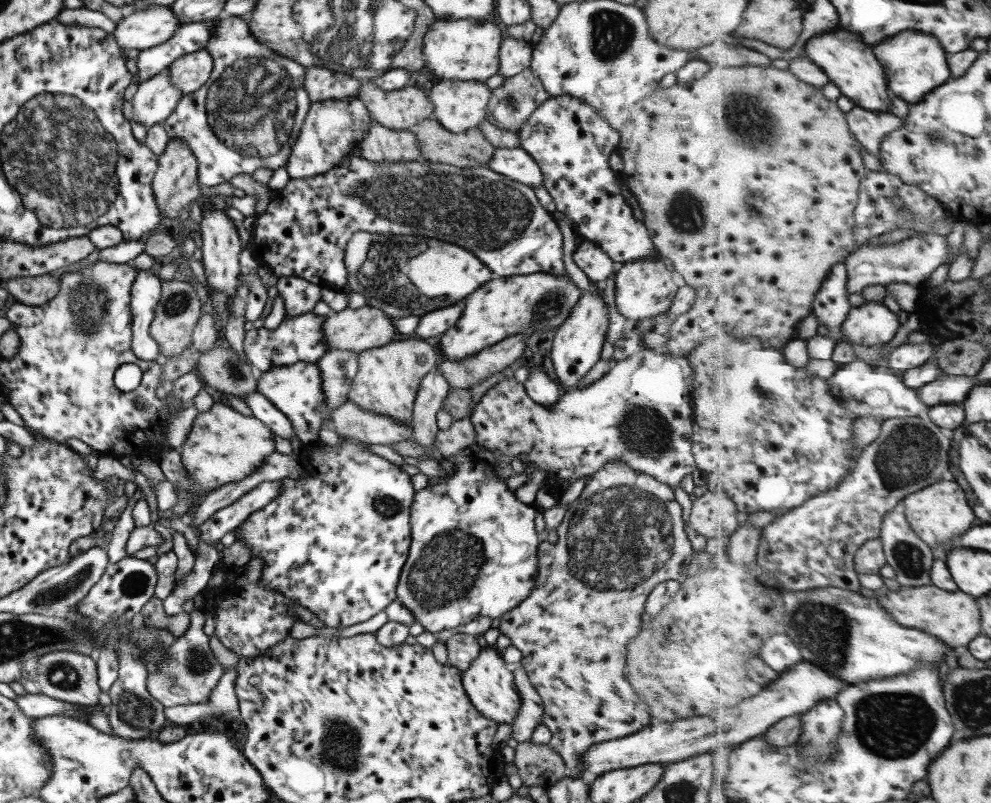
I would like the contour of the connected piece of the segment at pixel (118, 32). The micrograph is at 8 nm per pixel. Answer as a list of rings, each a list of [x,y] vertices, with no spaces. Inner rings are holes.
[[[141,6],[119,19],[111,33],[119,48],[142,51],[167,41],[181,23],[171,6]]]

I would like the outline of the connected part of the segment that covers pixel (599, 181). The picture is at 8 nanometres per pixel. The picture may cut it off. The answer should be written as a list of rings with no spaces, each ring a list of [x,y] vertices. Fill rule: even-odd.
[[[569,96],[547,97],[547,100],[536,106],[523,123],[517,132],[518,146],[523,148],[540,168],[541,185],[553,199],[556,210],[571,220],[581,241],[584,239],[593,241],[616,265],[659,255],[642,221],[633,216],[631,209],[623,200],[618,182],[614,180],[614,173],[609,169],[607,159],[609,154],[615,151],[620,137],[615,128],[612,128],[603,117],[599,117],[595,109],[585,101]]]

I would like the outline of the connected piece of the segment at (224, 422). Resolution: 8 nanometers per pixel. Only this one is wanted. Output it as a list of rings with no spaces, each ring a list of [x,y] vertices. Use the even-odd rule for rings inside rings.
[[[214,403],[205,413],[196,414],[191,424],[191,430],[181,444],[180,461],[192,479],[191,489],[182,489],[179,484],[172,484],[176,492],[177,502],[169,508],[167,514],[179,516],[187,512],[191,503],[198,502],[198,496],[215,490],[222,484],[239,482],[250,476],[267,458],[275,451],[273,433],[263,422],[253,415],[243,416],[238,414],[227,404]]]

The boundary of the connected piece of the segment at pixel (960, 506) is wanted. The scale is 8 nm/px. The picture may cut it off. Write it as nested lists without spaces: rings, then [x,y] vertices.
[[[951,476],[904,498],[906,515],[912,529],[933,549],[949,545],[955,537],[963,536],[975,524],[975,514],[966,490]]]

